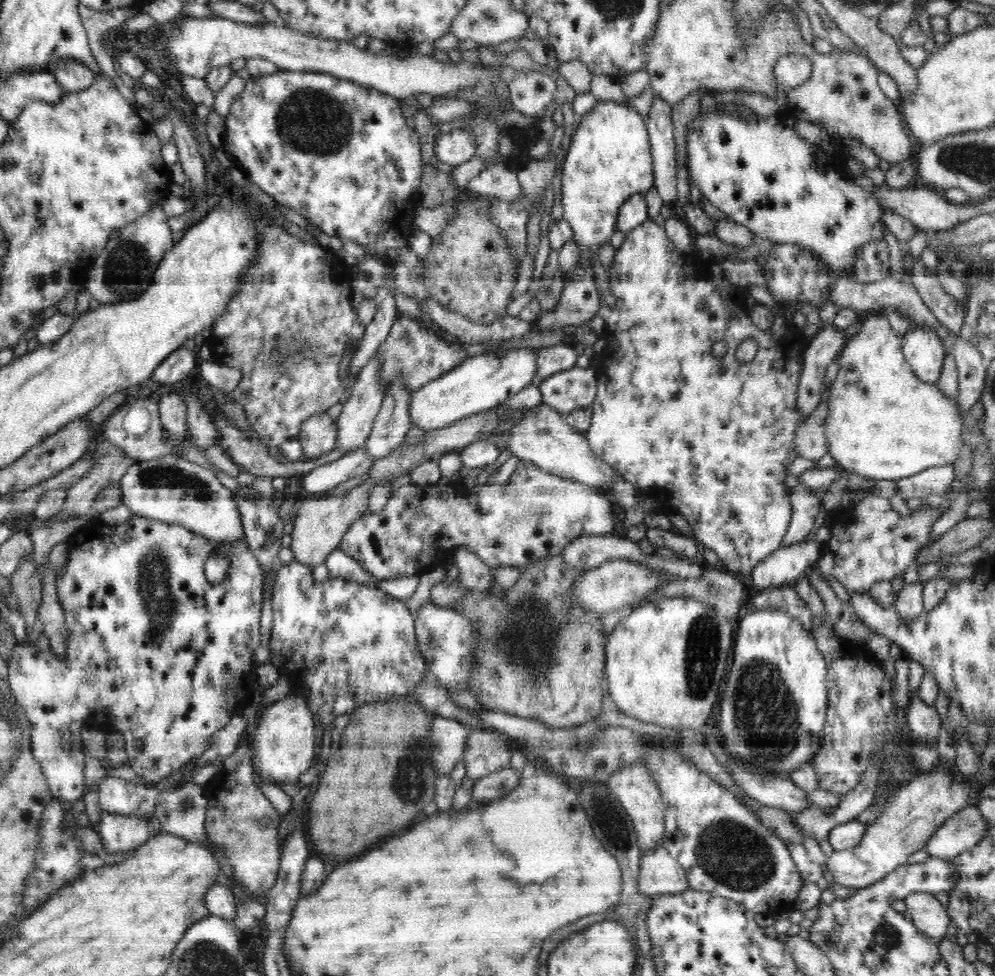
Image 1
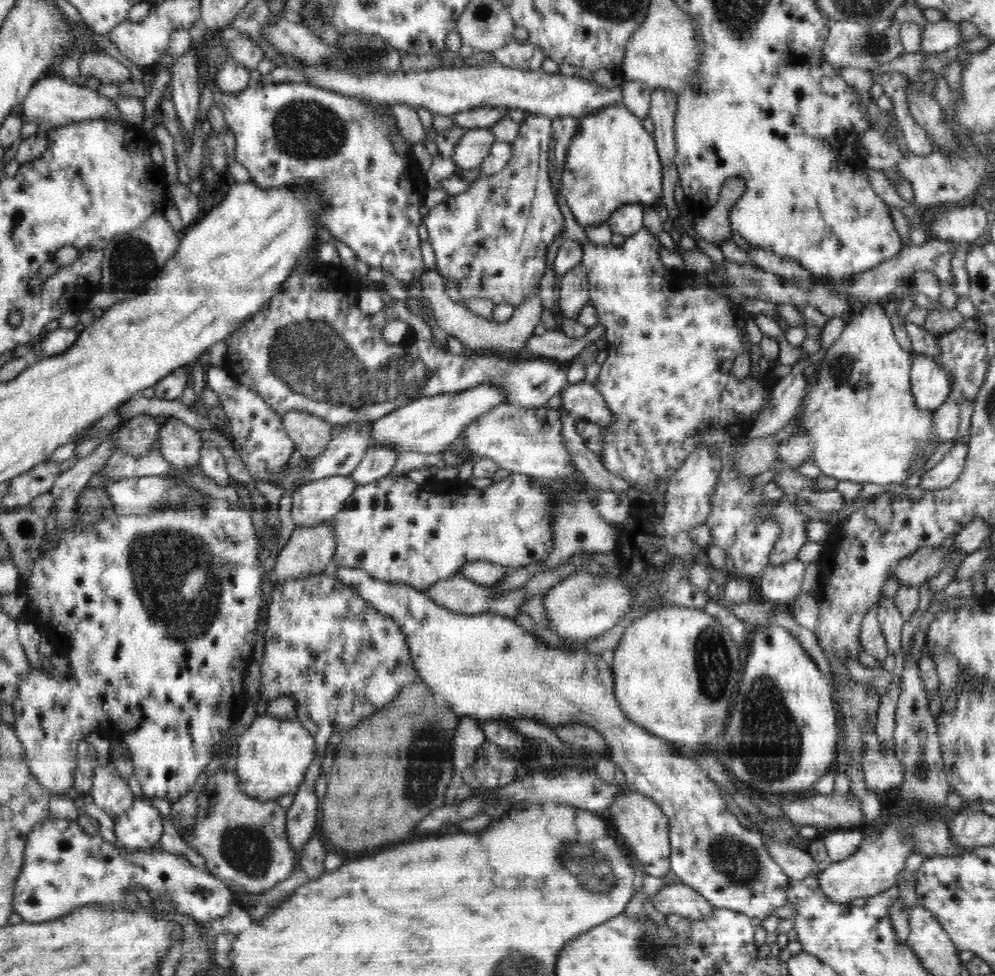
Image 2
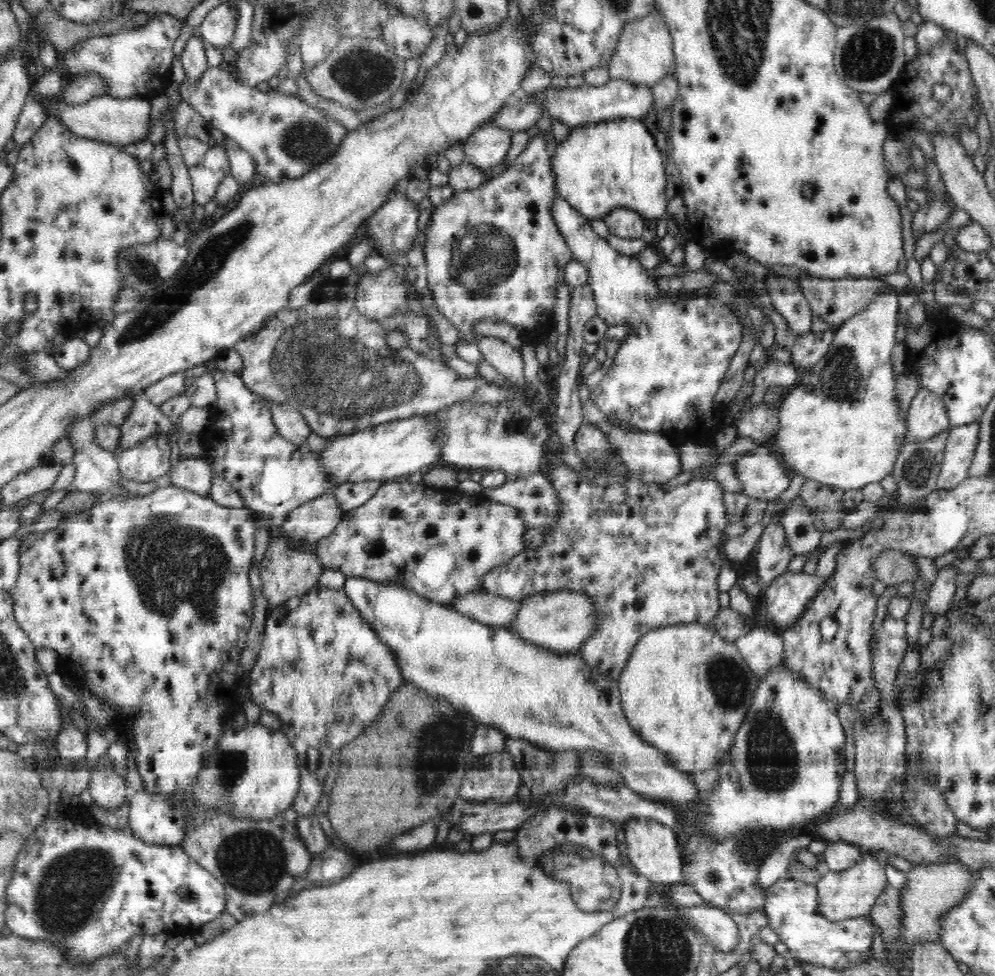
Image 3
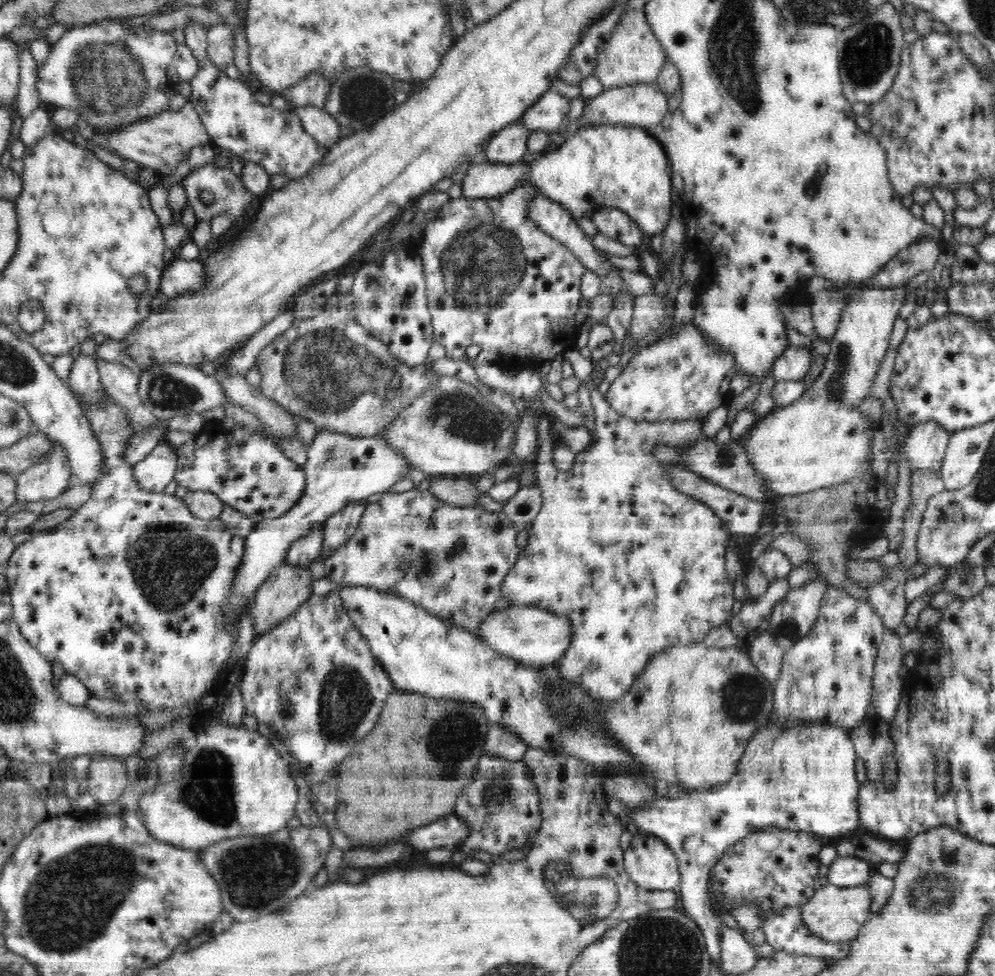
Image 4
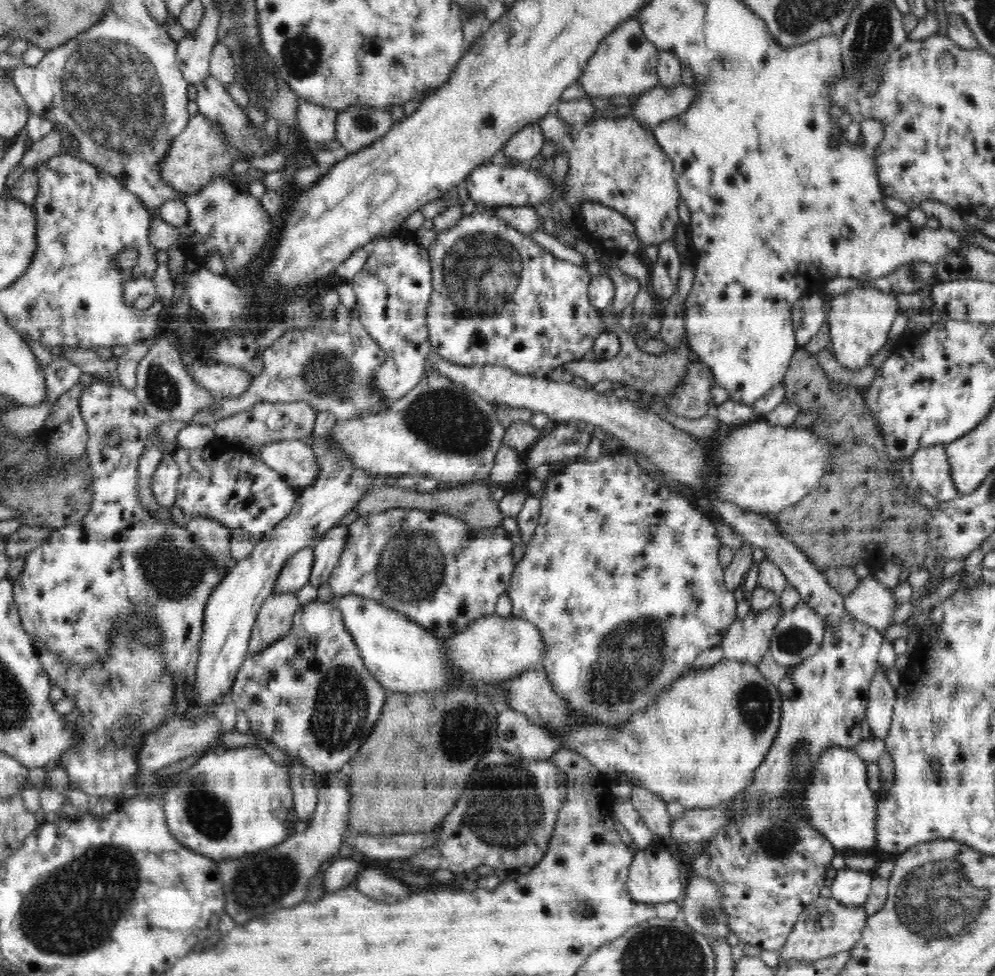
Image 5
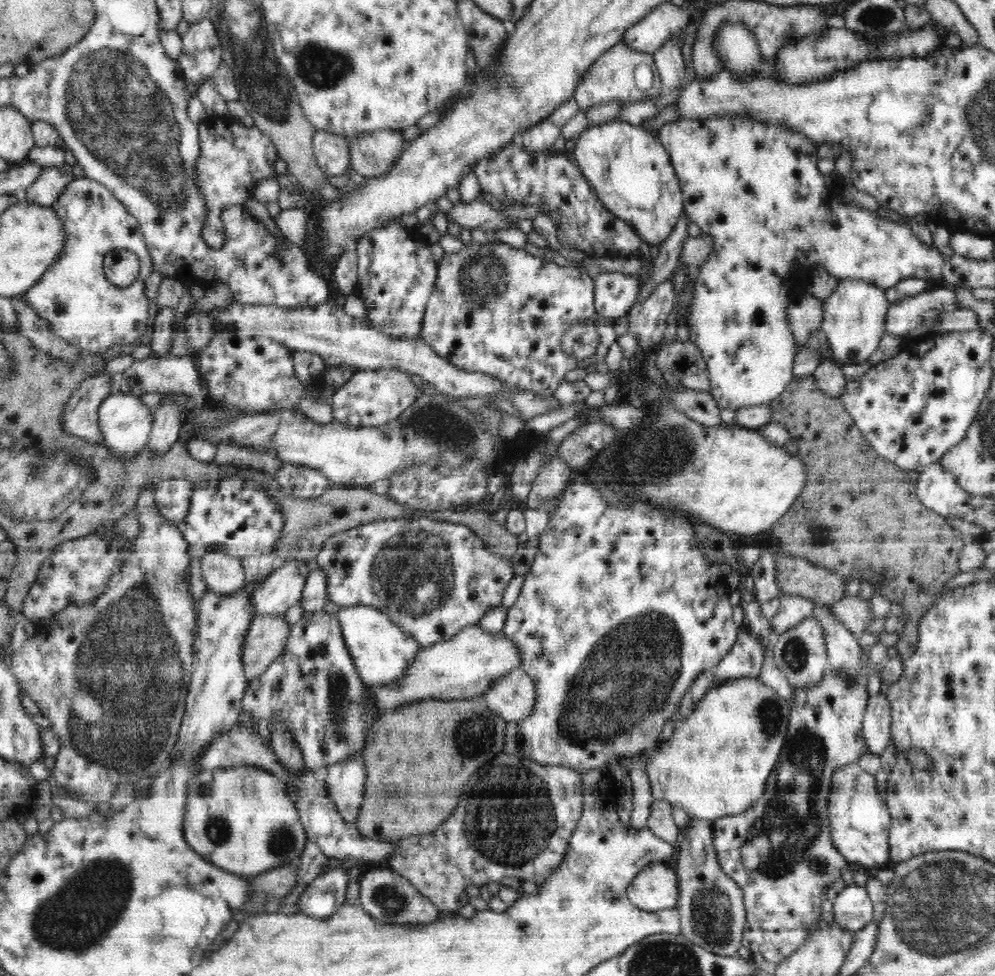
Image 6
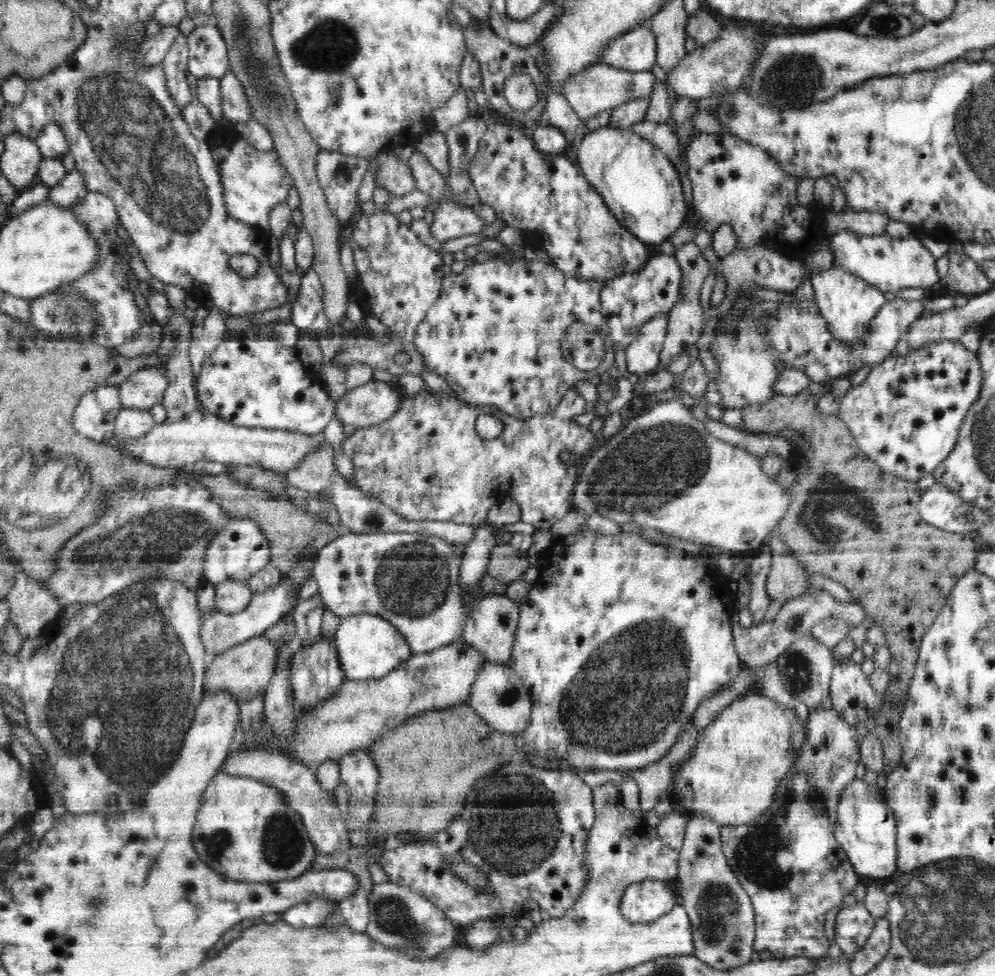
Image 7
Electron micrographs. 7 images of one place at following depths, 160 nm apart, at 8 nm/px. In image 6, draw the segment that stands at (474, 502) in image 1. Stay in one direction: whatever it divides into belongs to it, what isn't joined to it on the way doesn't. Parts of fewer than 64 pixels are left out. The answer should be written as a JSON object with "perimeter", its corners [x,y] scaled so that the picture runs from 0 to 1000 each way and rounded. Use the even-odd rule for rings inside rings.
{"perimeter":[[[425,530],[382,533],[351,541],[331,549],[318,573],[320,581],[328,585],[330,616],[341,622],[366,620],[382,624],[425,663],[452,656],[463,643],[478,640],[488,627],[504,621],[507,606],[517,590],[514,575],[494,566],[473,541]]]}

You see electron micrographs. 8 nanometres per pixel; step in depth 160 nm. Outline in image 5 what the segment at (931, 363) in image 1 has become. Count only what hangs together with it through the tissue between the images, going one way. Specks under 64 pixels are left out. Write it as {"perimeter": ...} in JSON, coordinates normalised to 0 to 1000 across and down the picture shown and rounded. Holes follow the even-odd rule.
{"perimeter":[[[950,457],[923,459],[915,468],[915,477],[925,502],[933,504],[943,514],[957,512],[965,506],[956,489]]]}

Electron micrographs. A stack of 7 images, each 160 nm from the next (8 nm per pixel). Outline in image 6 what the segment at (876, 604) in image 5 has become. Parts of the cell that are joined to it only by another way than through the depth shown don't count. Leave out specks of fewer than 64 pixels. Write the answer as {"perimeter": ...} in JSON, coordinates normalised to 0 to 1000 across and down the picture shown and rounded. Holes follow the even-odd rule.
{"perimeter":[[[862,608],[845,613],[833,623],[840,630],[840,634],[855,649],[867,649],[878,635],[874,614],[865,613]]]}

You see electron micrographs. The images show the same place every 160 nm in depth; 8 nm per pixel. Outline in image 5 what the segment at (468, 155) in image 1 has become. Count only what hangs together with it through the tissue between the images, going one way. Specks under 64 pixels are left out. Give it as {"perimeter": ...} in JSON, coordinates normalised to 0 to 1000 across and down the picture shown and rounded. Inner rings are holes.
{"perimeter":[[[538,127],[525,130],[505,151],[505,158],[512,165],[522,164],[525,168],[538,168],[548,147],[544,131]]]}

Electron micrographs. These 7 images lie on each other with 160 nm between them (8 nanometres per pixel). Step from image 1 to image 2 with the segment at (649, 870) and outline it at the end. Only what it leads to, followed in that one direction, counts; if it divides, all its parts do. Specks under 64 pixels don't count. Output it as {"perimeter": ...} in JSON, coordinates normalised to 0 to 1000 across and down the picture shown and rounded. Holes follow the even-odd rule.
{"perimeter":[[[681,899],[675,908],[667,908],[663,914],[652,919],[655,928],[668,940],[679,936],[691,943],[708,943],[716,939],[719,930]]]}

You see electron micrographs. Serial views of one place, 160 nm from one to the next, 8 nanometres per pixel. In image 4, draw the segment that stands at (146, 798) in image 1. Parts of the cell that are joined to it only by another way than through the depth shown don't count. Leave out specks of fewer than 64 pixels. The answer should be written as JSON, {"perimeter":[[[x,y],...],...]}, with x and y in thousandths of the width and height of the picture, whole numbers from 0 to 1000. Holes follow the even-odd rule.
{"perimeter":[[[92,775],[88,795],[88,811],[101,825],[118,822],[130,803],[126,783],[117,776]]]}

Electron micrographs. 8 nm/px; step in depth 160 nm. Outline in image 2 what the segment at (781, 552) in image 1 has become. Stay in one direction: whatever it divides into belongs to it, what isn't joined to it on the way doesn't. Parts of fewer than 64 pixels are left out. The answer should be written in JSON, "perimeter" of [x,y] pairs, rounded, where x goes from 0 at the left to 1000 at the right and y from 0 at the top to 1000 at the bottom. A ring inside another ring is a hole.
{"perimeter":[[[802,571],[783,579],[772,579],[764,588],[765,613],[780,621],[796,622],[805,608],[810,579]]]}

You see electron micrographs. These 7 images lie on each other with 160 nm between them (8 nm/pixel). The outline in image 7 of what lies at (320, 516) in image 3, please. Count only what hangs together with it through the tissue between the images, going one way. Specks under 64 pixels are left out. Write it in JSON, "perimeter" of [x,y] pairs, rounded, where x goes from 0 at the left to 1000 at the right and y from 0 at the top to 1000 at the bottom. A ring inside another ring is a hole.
{"perimeter":[[[284,589],[276,601],[271,601],[265,607],[255,608],[251,614],[251,619],[248,619],[243,626],[235,629],[216,627],[213,630],[206,631],[201,648],[205,665],[219,672],[227,668],[232,662],[246,657],[253,651],[264,650],[266,645],[283,634],[287,627],[291,627],[293,621],[297,621],[301,614],[301,610],[297,610],[297,603],[293,601],[293,595]]]}

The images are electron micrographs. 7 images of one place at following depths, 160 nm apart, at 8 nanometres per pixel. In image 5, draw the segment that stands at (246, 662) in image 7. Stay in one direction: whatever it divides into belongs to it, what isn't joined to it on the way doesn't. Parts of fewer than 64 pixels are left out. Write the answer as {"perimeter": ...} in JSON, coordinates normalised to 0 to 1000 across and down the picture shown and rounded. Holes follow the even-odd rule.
{"perimeter":[[[297,607],[274,608],[265,616],[257,632],[250,656],[250,669],[263,668],[293,643],[294,631],[301,624]]]}

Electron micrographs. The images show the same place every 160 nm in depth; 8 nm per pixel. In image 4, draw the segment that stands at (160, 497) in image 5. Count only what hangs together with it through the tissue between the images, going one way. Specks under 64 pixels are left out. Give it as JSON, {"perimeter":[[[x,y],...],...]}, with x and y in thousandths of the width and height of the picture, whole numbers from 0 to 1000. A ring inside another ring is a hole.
{"perimeter":[[[161,453],[145,471],[133,478],[133,486],[140,499],[158,508],[164,508],[166,498],[176,490],[179,480],[176,459]]]}

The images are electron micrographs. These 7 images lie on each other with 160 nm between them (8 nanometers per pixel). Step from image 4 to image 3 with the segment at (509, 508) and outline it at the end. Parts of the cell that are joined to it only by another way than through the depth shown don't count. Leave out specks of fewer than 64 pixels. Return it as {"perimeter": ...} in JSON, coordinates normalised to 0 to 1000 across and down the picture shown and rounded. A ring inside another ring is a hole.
{"perimeter":[[[546,484],[535,486],[531,490],[521,489],[519,492],[507,493],[507,496],[498,500],[486,499],[482,506],[484,510],[488,510],[490,513],[511,516],[514,520],[519,520],[524,526],[530,540],[544,542],[545,544],[549,541],[553,543],[553,540],[560,535],[564,525],[561,505],[559,505],[555,493]]]}

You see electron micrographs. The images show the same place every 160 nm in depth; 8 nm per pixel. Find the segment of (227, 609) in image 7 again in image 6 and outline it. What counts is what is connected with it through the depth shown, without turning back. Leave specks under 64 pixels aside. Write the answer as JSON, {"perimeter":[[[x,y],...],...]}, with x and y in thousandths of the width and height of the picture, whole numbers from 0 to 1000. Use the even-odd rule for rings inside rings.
{"perimeter":[[[213,560],[202,570],[201,584],[209,605],[227,612],[238,608],[247,598],[242,573],[225,567],[219,560]]]}

